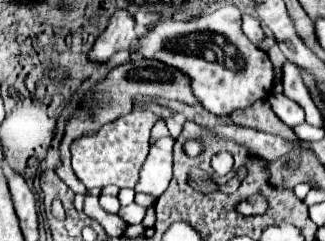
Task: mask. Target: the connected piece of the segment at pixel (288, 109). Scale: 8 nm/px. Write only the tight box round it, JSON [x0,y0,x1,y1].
[270,95,304,127]

